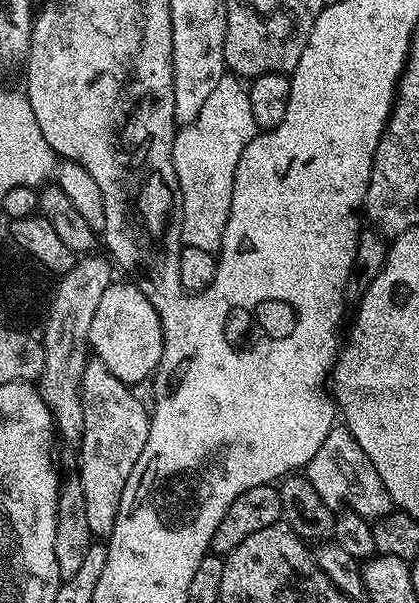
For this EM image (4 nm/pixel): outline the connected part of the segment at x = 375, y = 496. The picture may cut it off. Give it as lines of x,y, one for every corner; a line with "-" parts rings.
342,423
336,424
329,431
325,443
321,443
321,451
317,451
317,455
313,455
307,465
305,476
331,510
342,507
366,519
382,519
392,512
391,496
389,491
385,491
385,483
381,483
381,475
373,471
369,455
357,447
357,439
353,439
353,435

